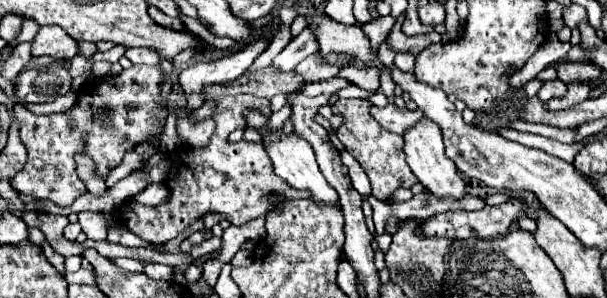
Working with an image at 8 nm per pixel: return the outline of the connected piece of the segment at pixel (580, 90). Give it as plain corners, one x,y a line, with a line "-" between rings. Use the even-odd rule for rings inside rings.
567,83
567,93
563,97
555,97
555,99
549,99
547,105
551,111
559,111
559,109
567,109
571,105
577,105
581,101
587,99
591,91
591,85
589,83

